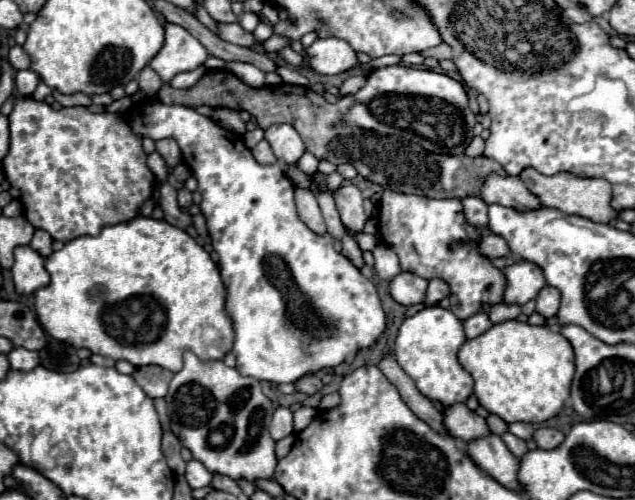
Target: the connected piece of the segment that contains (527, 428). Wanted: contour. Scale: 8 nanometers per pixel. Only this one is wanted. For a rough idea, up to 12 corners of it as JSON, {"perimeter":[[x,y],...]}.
{"perimeter":[[509,423],[509,433],[519,439],[531,439],[531,423]]}

